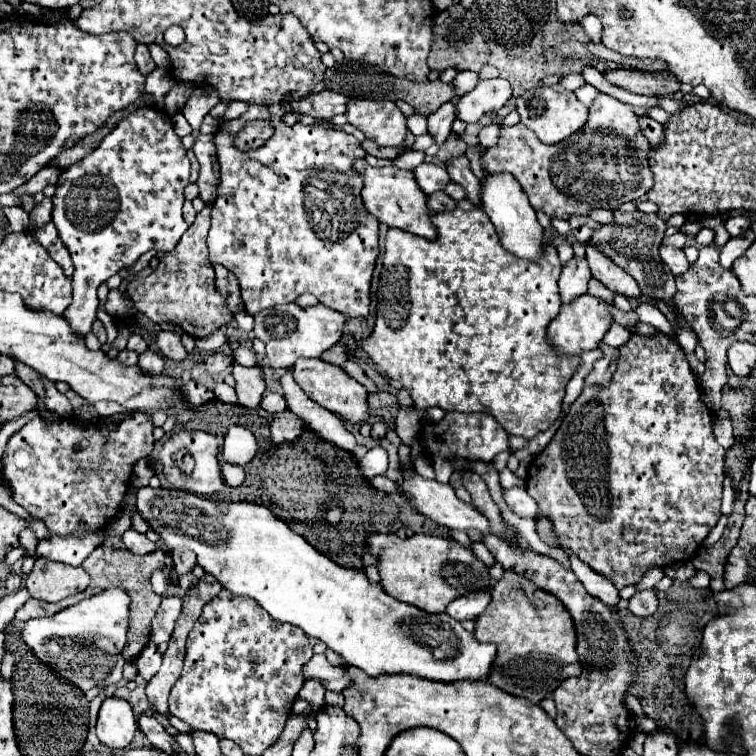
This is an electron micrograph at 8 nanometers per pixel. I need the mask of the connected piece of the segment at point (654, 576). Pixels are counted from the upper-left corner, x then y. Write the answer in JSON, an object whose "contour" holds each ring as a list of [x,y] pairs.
{"contour":[[[652,567],[644,577],[642,581],[638,583],[638,589],[654,589],[656,583],[664,577],[664,569],[662,567]]]}

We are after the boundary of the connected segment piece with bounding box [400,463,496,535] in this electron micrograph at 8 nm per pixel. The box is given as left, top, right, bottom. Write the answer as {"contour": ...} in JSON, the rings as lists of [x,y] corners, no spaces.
{"contour":[[[412,463],[404,465],[404,471],[406,471],[406,475],[404,475],[404,481],[400,483],[400,487],[402,487],[404,493],[414,501],[416,509],[418,509],[424,517],[428,517],[432,523],[442,525],[442,527],[450,527],[450,529],[458,529],[458,531],[478,529],[478,531],[484,533],[484,535],[496,535],[496,533],[492,533],[492,529],[490,529],[490,525],[488,525],[488,517],[484,517],[484,515],[482,515],[478,509],[474,509],[470,503],[460,501],[460,499],[456,497],[454,489],[452,489],[448,483],[440,485],[438,481],[422,479],[422,477],[416,475],[416,471],[412,469]]]}

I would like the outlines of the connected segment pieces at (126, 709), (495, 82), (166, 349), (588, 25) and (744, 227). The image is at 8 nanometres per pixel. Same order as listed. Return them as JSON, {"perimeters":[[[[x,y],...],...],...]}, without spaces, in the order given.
{"perimeters":[[[[106,697],[102,701],[96,723],[96,735],[102,743],[106,743],[112,749],[124,749],[132,743],[136,729],[136,717],[126,699]]],[[[484,79],[466,93],[456,105],[456,117],[466,123],[476,123],[482,115],[498,111],[512,97],[512,87],[506,79]]],[[[160,331],[156,335],[156,347],[160,349],[160,353],[166,359],[176,361],[176,363],[184,361],[186,355],[188,355],[186,349],[184,349],[184,345],[182,345],[182,341],[180,341],[180,335],[174,333],[174,331]]],[[[588,15],[588,17],[584,17],[580,21],[580,25],[584,27],[584,31],[592,39],[592,43],[600,43],[602,41],[602,23],[600,23],[600,19],[596,19],[594,15]]],[[[730,217],[726,221],[726,231],[730,233],[730,237],[736,237],[736,235],[748,231],[750,225],[752,225],[752,221],[748,221],[746,217]]]]}

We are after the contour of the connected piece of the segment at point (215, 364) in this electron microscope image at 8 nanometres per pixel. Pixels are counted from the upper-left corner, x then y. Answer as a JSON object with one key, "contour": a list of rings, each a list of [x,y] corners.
{"contour":[[[212,353],[206,361],[204,361],[204,369],[208,375],[218,375],[224,369],[228,369],[234,363],[234,359],[226,353]]]}

